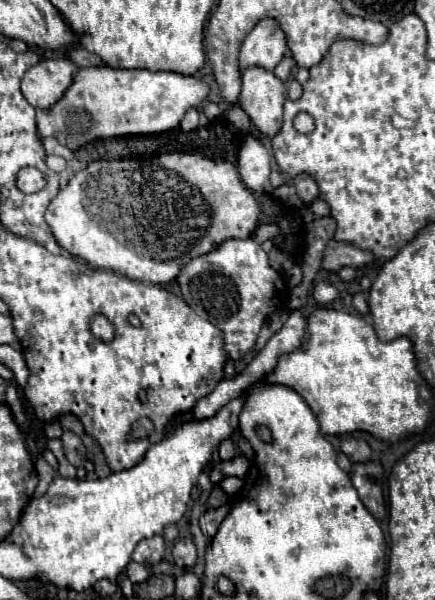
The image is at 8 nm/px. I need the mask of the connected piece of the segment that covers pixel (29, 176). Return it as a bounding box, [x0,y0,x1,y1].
[17,167,45,193]

